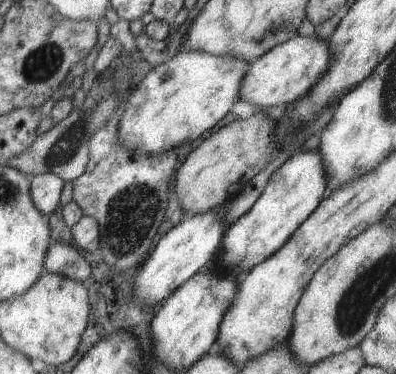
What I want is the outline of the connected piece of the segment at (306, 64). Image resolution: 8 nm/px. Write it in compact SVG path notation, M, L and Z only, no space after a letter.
M296 34L286 42L273 46L249 63L238 89L239 100L257 108L287 105L296 100L312 89L313 84L324 74L329 61L327 44L327 40L318 40L316 36Z

